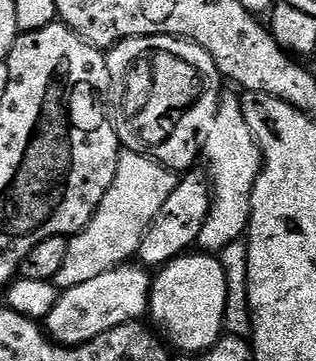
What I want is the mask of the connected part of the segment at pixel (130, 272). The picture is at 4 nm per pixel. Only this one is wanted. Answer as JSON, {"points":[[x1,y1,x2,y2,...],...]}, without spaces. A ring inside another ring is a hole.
{"points":[[138,263,118,265,112,271,88,283,65,290,59,296,56,307,44,318,44,329,59,345,83,345,129,321,138,321,147,316,150,308,151,274]]}

